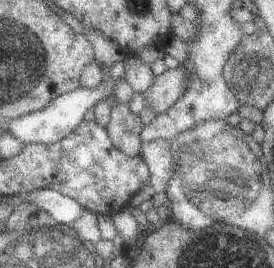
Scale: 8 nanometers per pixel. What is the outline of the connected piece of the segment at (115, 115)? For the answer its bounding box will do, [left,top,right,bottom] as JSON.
[105,102,142,157]

